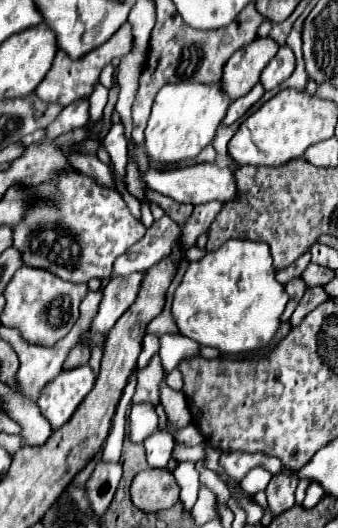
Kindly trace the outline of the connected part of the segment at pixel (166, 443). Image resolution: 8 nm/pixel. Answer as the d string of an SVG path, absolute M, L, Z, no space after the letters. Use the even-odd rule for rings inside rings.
M155 432L145 440L145 450L147 450L147 462L151 468L163 468L171 460L173 452L173 438L169 432Z

